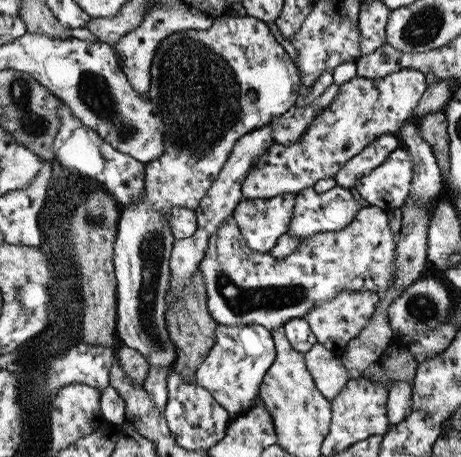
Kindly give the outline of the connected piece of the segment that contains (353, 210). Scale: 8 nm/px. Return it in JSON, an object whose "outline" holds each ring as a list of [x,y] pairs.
{"outline":[[[334,184],[324,192],[318,192],[314,187],[302,189],[296,194],[289,235],[299,239],[300,243],[306,243],[309,238],[313,238],[319,233],[341,231],[355,219],[360,208],[360,199],[352,189],[345,189]]]}

